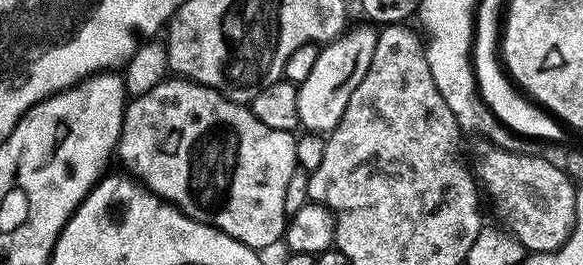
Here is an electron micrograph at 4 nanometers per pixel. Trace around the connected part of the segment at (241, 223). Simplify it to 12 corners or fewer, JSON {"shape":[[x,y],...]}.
{"shape":[[168,77],[118,157],[185,215],[284,237],[293,132]]}

